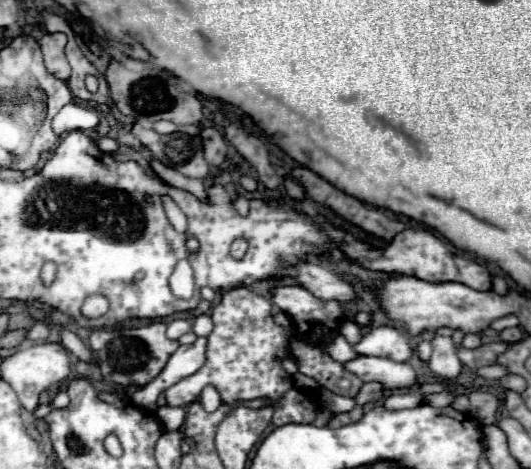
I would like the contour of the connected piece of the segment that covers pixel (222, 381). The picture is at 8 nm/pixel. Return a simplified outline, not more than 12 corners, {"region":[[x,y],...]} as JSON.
{"region":[[247,287],[213,307],[205,365],[165,389],[183,407],[223,403],[277,399],[289,339]]}

